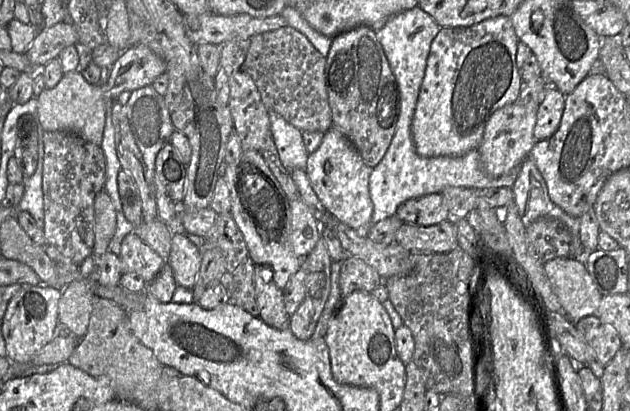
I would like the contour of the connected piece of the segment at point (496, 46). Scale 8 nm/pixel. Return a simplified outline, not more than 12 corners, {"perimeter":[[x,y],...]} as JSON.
{"perimeter":[[507,16],[441,27],[411,124],[426,158],[477,149],[519,100]]}

